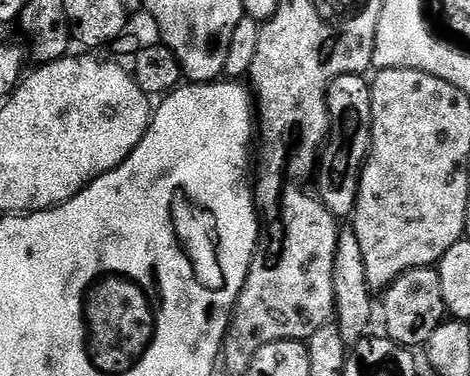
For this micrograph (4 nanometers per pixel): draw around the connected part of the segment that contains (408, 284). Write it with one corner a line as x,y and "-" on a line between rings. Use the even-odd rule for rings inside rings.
417,267
405,271
396,282
385,288
383,299
380,299
380,319
386,322
385,338
394,343
401,343
407,349
421,348
432,337
432,333
447,318
444,305
444,293
440,293
440,277
434,267

